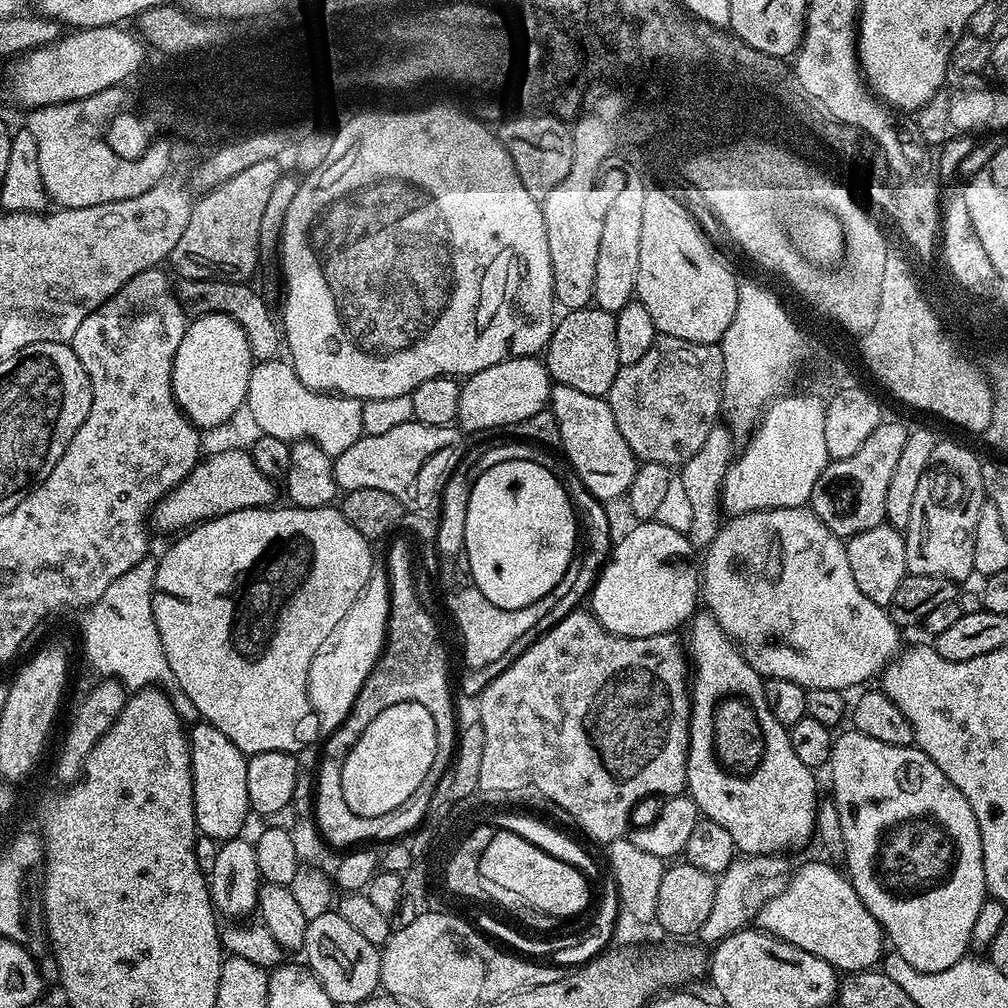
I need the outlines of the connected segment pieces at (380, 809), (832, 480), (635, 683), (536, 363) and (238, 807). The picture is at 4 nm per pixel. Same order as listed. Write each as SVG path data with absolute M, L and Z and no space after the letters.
M404 701L382 710L366 728L342 766L343 797L360 815L380 815L402 805L429 773L435 756L435 726L430 711L418 702Z
M885 419L850 458L832 460L824 467L818 482L814 482L810 507L835 536L851 538L862 530L885 523L886 490L908 434L909 429L898 421Z
M577 610L562 618L546 632L539 633L537 640L513 662L509 668L493 675L479 694L480 720L485 730L485 750L481 780L484 788L497 788L500 794L507 792L537 792L548 800L553 800L566 815L592 840L607 846L613 840L621 839L629 831L628 819L632 807L647 796L667 798L679 796L688 787L688 719L692 717L692 698L690 695L690 664L686 659L686 648L675 639L673 633L658 634L650 638L619 636L608 632L597 622L588 610Z
M512 356L494 366L486 366L486 370L478 370L460 384L456 420L465 433L484 432L487 428L507 429L545 411L552 395L553 383L548 374L548 365L543 359L536 356Z
M207 722L197 723L191 729L190 747L197 829L217 842L239 837L244 832L244 823L250 817L246 790L248 756L238 746L234 746L234 742L230 742L222 730Z

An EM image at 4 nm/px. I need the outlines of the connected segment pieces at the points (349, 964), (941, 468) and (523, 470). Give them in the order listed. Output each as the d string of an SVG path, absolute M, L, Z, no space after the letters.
M331 910L308 922L302 955L305 956L303 959L307 967L320 980L326 994L330 994L333 1005L358 1006L362 1001L371 1000L377 995L380 988L380 948L366 942L366 938L362 938L362 934L358 934L358 930L354 930L354 926L350 926L350 922L346 922L346 918L342 918L339 911Z
M941 439L930 454L926 474L918 481L918 490L914 497L914 511L910 513L910 526L904 532L906 546L906 566L913 576L937 576L947 580L963 582L973 575L974 538L980 513L986 507L984 474L982 463L964 444L955 444L952 440Z
M534 460L508 461L490 466L472 482L470 502L466 506L467 575L490 602L506 610L518 610L550 594L574 563L575 556L572 555L578 552L578 517L574 500L566 484L552 471L551 467Z

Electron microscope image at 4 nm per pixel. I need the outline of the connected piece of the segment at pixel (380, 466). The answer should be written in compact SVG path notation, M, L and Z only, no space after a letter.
M413 419L402 426L394 426L394 430L386 434L363 435L350 450L342 450L342 454L335 457L332 473L336 475L336 487L345 493L373 487L398 498L405 509L427 509L428 503L441 495L444 483L461 467L463 438L459 427L426 426Z

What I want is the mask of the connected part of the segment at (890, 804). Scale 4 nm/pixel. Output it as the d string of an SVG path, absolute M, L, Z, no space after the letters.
M855 730L841 731L835 737L832 745L832 792L830 799L836 804L838 818L842 818L842 838L845 839L844 858L846 872L852 881L858 898L870 910L870 914L884 929L887 939L894 947L895 955L906 958L906 962L919 972L941 972L954 962L965 959L969 955L972 943L974 922L978 919L978 910L982 910L986 899L984 886L984 867L982 866L982 842L978 834L978 822L970 810L970 802L961 792L938 770L938 766L920 748L915 746L903 748L902 746L886 746L886 742L877 742L874 738L866 738L866 734Z

